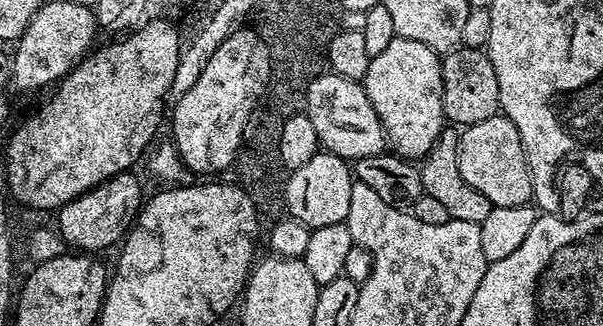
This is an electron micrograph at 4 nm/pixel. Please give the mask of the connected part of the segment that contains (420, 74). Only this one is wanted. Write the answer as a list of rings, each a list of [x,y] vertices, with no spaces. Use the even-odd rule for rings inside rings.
[[[396,37],[378,56],[371,58],[362,88],[383,125],[390,149],[400,158],[422,160],[433,148],[445,125],[443,117],[443,63],[440,55],[417,44],[417,40]]]

